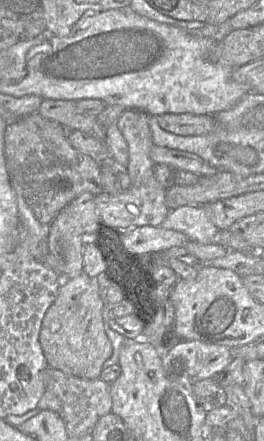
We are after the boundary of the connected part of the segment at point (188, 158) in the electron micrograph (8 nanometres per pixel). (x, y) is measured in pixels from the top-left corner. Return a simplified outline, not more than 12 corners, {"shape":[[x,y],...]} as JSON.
{"shape":[[154,145],[155,165],[199,176],[219,172],[194,154]]}

